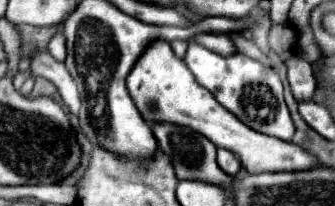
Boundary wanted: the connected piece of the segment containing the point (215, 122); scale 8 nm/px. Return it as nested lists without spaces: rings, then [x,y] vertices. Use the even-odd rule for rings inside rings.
[[[154,40],[150,44],[152,48],[146,48],[146,52],[136,60],[134,68],[130,70],[126,78],[128,92],[136,104],[136,108],[142,112],[146,120],[164,120],[188,126],[196,132],[202,132],[206,138],[210,138],[216,146],[222,146],[230,150],[248,172],[284,172],[284,170],[310,170],[316,168],[318,162],[302,148],[298,148],[292,142],[284,142],[260,132],[254,132],[246,124],[242,124],[238,118],[234,118],[226,108],[222,108],[214,96],[202,88],[182,58],[174,56],[174,50],[170,42],[166,40]]]

